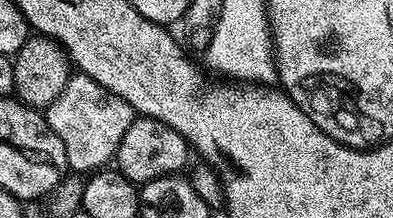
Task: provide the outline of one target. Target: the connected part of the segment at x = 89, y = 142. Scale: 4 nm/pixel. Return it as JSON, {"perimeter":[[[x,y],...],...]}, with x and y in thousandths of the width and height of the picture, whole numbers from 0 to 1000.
{"perimeter":[[[211,339],[176,344],[158,431],[137,450],[117,528],[127,596],[137,596],[137,615],[158,633],[158,670],[168,670],[176,775],[193,798],[232,798],[282,757],[310,651],[310,615],[331,596],[341,546],[338,505],[318,459]]]}

